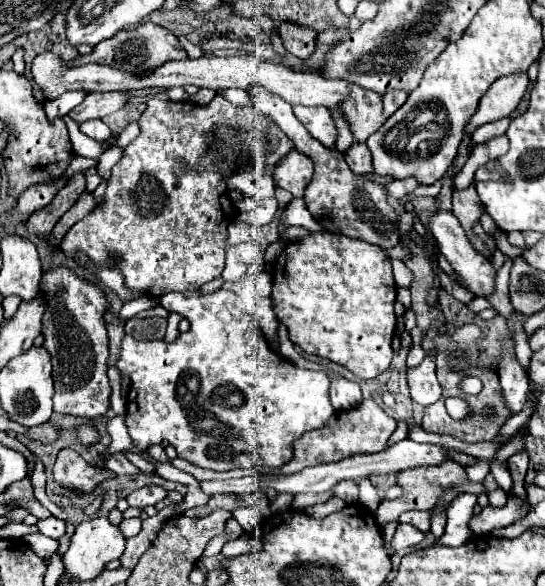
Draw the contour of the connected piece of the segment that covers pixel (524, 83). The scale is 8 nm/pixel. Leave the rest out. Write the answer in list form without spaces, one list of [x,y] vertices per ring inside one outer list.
[[[510,75],[498,79],[498,83],[494,83],[492,89],[482,97],[476,115],[466,125],[466,133],[474,133],[476,127],[510,115],[518,107],[526,87],[528,87],[528,75]]]

